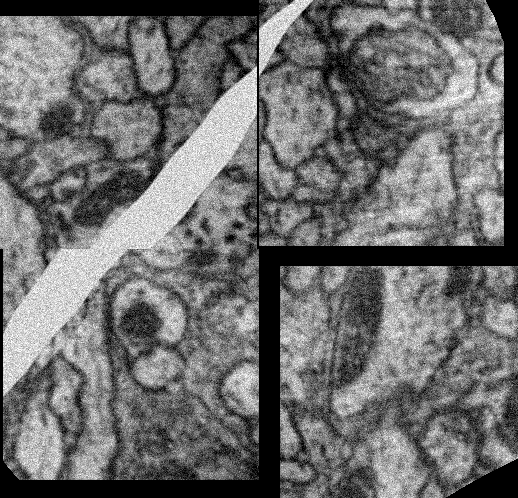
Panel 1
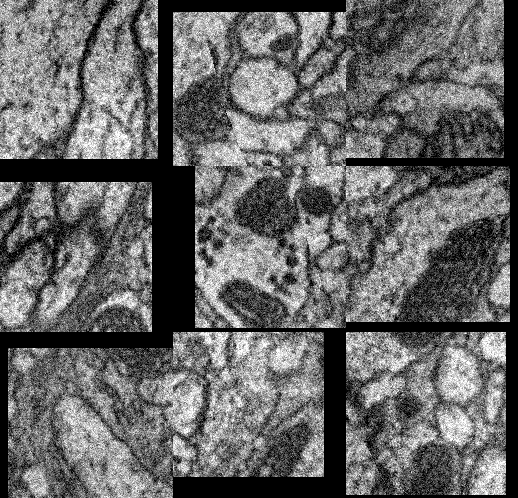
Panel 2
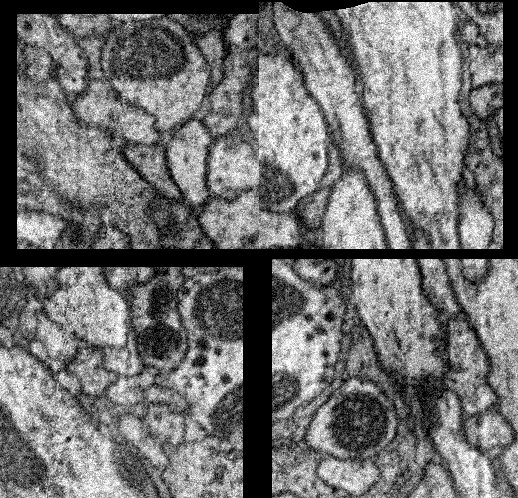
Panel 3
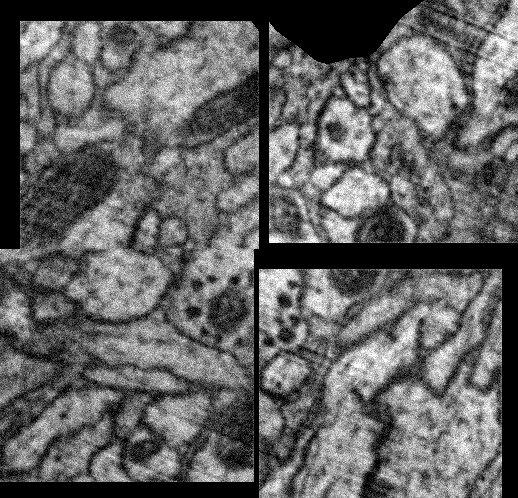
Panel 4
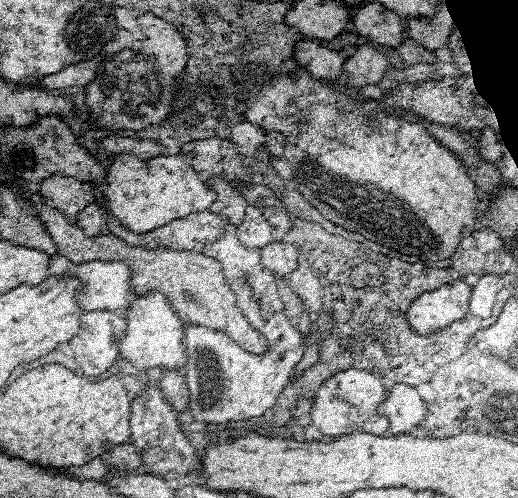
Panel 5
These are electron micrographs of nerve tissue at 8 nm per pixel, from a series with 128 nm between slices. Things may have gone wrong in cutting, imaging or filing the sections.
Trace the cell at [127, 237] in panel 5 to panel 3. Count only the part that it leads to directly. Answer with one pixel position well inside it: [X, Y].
[125, 361]

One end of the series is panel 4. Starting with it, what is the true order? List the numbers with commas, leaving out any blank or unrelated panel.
4, 2, 3, 1, 5

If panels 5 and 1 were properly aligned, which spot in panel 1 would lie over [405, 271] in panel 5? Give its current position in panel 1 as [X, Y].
[304, 388]

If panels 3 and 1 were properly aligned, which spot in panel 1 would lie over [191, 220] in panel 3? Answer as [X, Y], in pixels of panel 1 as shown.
[170, 91]

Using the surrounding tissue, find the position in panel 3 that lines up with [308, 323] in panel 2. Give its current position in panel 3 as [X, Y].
[178, 431]

